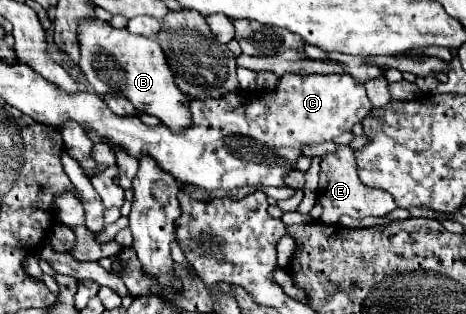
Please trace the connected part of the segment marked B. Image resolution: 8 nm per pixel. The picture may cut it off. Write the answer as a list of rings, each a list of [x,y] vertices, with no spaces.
[[[96,17],[82,19],[78,27],[80,69],[98,95],[120,93],[138,113],[148,113],[160,119],[172,133],[184,133],[192,125],[190,99],[176,87],[172,69],[164,59],[164,51],[156,41],[142,35],[132,35],[128,29],[112,29]]]

